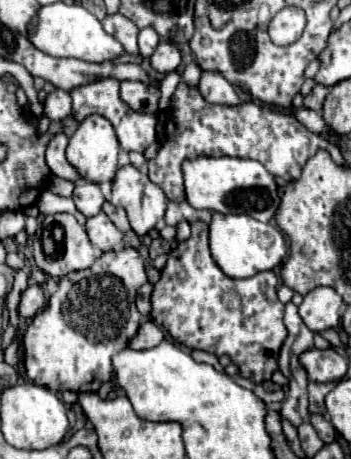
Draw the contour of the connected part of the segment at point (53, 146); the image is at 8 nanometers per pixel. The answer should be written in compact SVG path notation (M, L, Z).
M58 132L54 136L54 140L48 144L48 150L46 150L46 162L48 162L48 168L52 170L54 176L60 176L60 178L66 178L70 182L78 182L80 180L80 174L78 170L66 160L64 156L64 150L66 150L66 144L68 144L68 138Z

